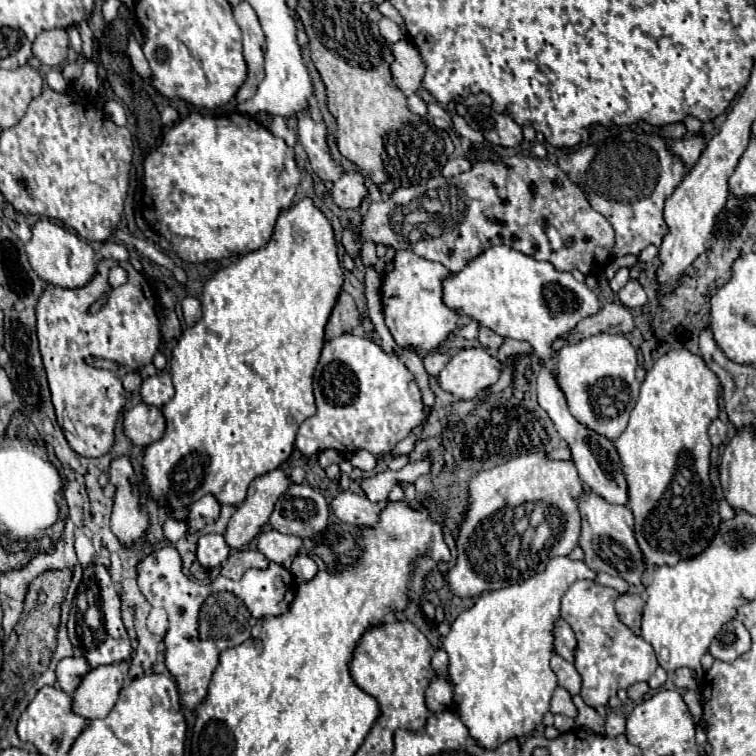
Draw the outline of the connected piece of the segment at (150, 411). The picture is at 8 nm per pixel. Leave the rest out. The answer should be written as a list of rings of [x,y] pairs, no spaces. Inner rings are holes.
[[[139,403],[137,407],[129,409],[123,419],[127,437],[137,447],[147,447],[163,437],[165,431],[165,419],[159,407],[151,407],[145,403]]]

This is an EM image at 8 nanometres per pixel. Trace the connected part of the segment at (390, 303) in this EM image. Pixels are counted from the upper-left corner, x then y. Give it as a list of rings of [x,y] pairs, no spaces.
[[[397,251],[393,271],[383,275],[381,303],[385,325],[391,331],[397,347],[429,353],[437,349],[459,323],[459,311],[443,303],[443,279],[451,275],[441,263],[417,257],[413,251]]]

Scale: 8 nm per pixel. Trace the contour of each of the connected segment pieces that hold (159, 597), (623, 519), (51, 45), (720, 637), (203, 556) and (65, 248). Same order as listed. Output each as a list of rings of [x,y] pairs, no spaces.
[[[163,547],[157,549],[153,555],[145,557],[139,563],[139,587],[143,591],[143,595],[149,599],[149,603],[153,607],[163,607],[169,615],[169,629],[165,633],[165,663],[169,673],[175,677],[179,693],[181,693],[181,703],[189,709],[195,709],[207,695],[207,687],[211,681],[211,675],[219,663],[219,655],[229,649],[229,647],[237,647],[243,641],[247,641],[251,637],[251,627],[267,613],[275,613],[281,615],[289,609],[291,601],[295,599],[295,591],[297,591],[297,583],[295,577],[291,575],[289,569],[285,569],[279,563],[267,563],[265,569],[251,569],[247,571],[239,581],[227,579],[223,575],[217,575],[211,583],[195,583],[189,577],[183,575],[181,571],[181,557],[177,553],[177,549],[173,547]]]
[[[593,491],[583,493],[579,509],[583,517],[579,545],[585,551],[585,563],[593,571],[605,571],[609,575],[623,577],[629,585],[641,585],[641,577],[647,571],[647,563],[643,559],[643,553],[639,551],[639,545],[635,543],[635,521],[631,509],[625,505],[611,505]]]
[[[55,29],[55,31],[43,31],[35,45],[33,45],[33,55],[49,67],[59,67],[69,59],[69,37],[65,31]]]
[[[733,619],[721,627],[709,645],[709,653],[721,661],[735,661],[739,655],[749,651],[751,637],[739,619]]]
[[[203,535],[197,545],[197,561],[205,569],[219,567],[227,559],[227,541],[223,535]]]
[[[39,219],[31,227],[31,231],[33,231],[33,235],[25,243],[25,251],[27,251],[33,271],[41,279],[45,279],[57,287],[67,287],[67,289],[83,287],[91,281],[91,277],[95,275],[95,269],[97,269],[95,251],[91,249],[91,245],[87,245],[83,239],[79,239],[69,229],[53,223],[51,219]]]

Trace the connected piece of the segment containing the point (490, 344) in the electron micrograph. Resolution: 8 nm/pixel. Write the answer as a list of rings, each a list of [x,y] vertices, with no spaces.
[[[481,327],[479,329],[479,343],[483,345],[483,347],[487,347],[487,349],[499,349],[501,345],[503,345],[503,337],[501,335],[497,335],[497,333],[493,333],[489,327]]]

